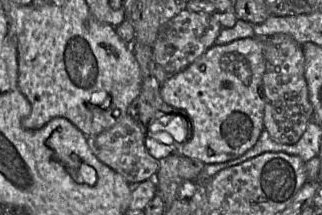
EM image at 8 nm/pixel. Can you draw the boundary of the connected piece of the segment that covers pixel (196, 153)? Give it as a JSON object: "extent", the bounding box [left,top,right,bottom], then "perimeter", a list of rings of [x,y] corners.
{"extent":[160,37,265,165],"perimeter":[[[256,37],[238,39],[224,45],[214,44],[183,71],[170,75],[160,87],[162,100],[166,104],[182,112],[190,124],[190,137],[181,145],[181,154],[183,157],[198,159],[206,165],[222,163],[240,157],[256,144],[264,129],[265,94],[263,88],[263,75],[265,73],[265,58],[263,54],[263,46],[264,40]]]}

